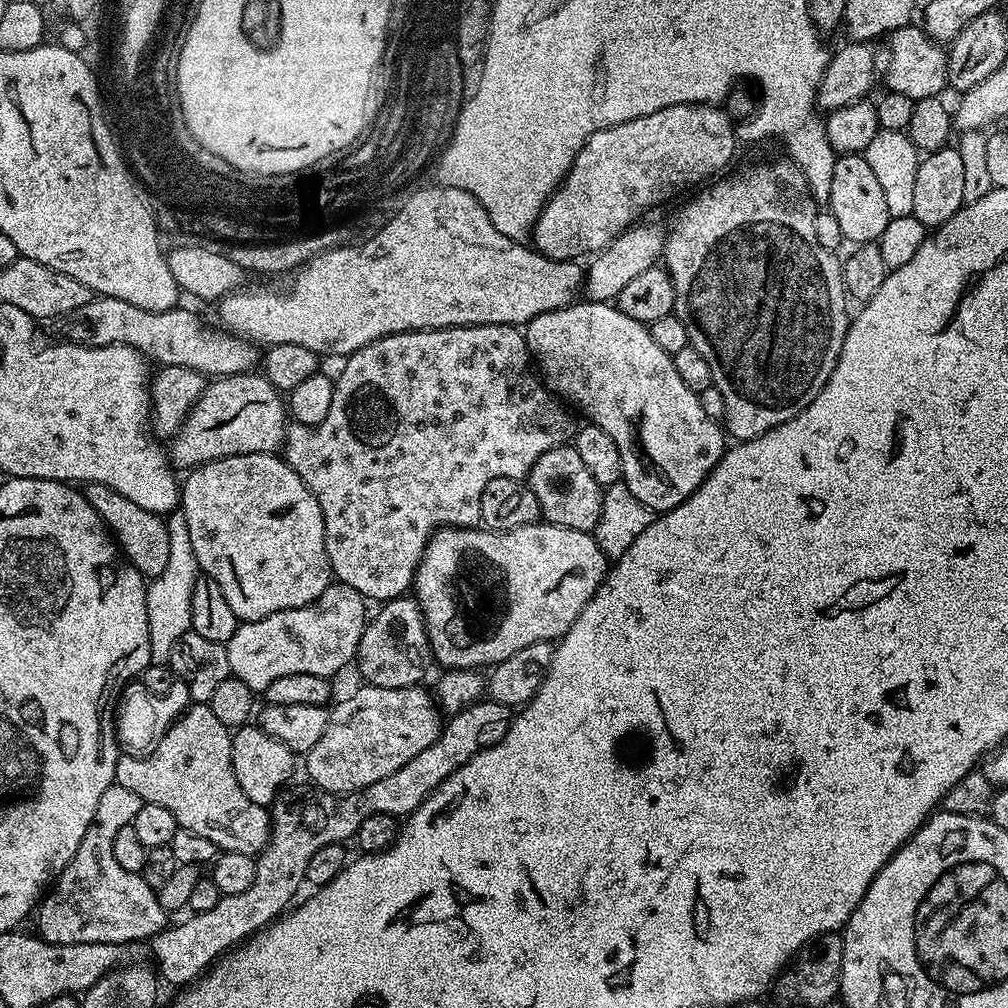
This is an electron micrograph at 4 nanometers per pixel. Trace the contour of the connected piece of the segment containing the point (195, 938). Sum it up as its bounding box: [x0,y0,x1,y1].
[151,698,513,986]

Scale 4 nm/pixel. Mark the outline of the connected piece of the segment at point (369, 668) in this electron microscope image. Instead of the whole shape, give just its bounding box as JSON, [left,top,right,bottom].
[354,595,433,688]

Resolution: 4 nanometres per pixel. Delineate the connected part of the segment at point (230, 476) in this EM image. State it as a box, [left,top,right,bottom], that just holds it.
[179,452,333,621]

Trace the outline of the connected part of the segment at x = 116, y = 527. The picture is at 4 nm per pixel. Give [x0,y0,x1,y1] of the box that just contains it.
[82,484,170,578]

